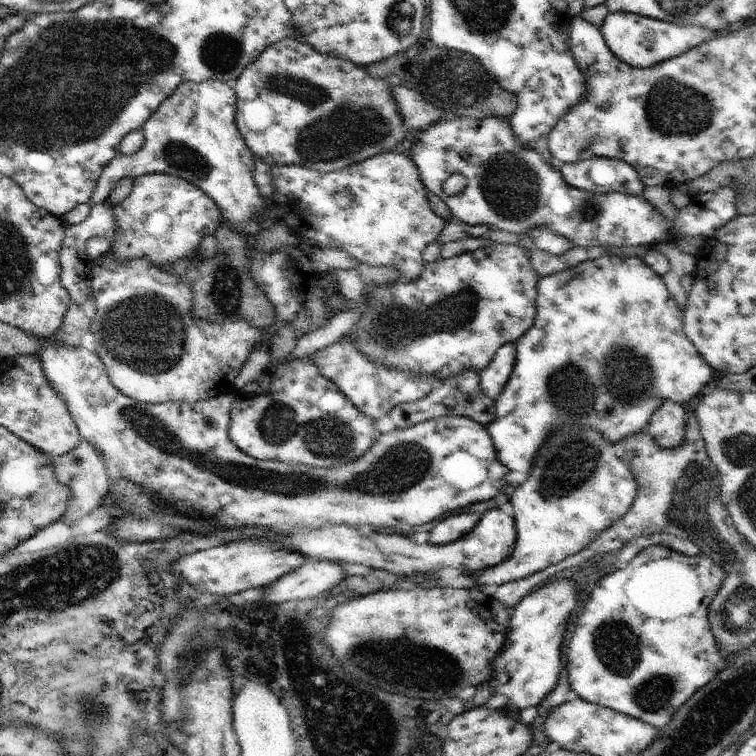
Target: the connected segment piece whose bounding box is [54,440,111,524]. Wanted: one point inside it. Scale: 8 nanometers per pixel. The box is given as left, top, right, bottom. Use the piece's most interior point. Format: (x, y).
(82, 469)

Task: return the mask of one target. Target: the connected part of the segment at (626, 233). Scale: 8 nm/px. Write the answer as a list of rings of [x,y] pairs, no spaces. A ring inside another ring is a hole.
[[[454,115],[452,119],[444,117],[431,124],[426,130],[420,131],[416,140],[404,147],[412,157],[415,167],[421,174],[421,182],[427,190],[434,192],[448,205],[453,219],[471,227],[487,225],[514,234],[526,234],[537,227],[544,227],[567,238],[576,247],[620,247],[644,244],[654,248],[654,244],[658,241],[675,239],[677,233],[705,236],[705,239],[709,239],[719,228],[738,216],[736,212],[738,190],[734,189],[734,185],[692,196],[690,206],[680,209],[675,221],[665,218],[642,195],[634,196],[621,192],[595,193],[573,187],[563,179],[561,170],[554,168],[552,162],[547,162],[534,147],[523,147],[517,141],[508,118],[491,116],[478,120],[467,116]],[[456,173],[467,178],[468,186],[459,195],[449,197],[443,191],[443,186],[446,180]]]

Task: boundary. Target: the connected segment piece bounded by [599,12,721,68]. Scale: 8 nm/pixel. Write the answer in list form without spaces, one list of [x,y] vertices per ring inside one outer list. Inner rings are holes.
[[[608,13],[599,28],[608,48],[626,64],[633,67],[653,67],[658,63],[676,58],[689,48],[721,34],[696,25],[677,25],[660,19],[634,13]]]

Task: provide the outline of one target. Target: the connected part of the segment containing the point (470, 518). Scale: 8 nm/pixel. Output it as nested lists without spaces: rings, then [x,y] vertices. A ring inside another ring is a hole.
[[[464,512],[458,515],[452,514],[433,526],[433,529],[429,532],[428,543],[445,545],[454,542],[468,534],[480,519],[481,516],[474,512]]]

